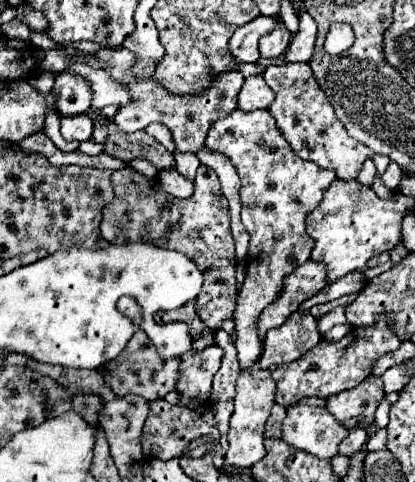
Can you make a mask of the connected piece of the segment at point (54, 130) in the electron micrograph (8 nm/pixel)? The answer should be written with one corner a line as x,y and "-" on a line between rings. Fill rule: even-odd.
50,113
46,119
48,119
46,123
50,123
50,125
46,125
46,135
50,137
50,141
52,141
60,151
76,151
76,149
78,149
78,141
66,141
66,139
60,135
60,119
58,119
54,113

